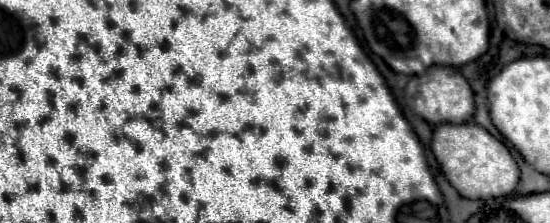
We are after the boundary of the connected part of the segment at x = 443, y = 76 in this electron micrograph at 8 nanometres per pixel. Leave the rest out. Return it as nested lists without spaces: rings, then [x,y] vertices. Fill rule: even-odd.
[[[431,65],[423,75],[415,75],[405,87],[405,101],[413,113],[429,123],[467,123],[475,113],[473,89],[457,67]]]

